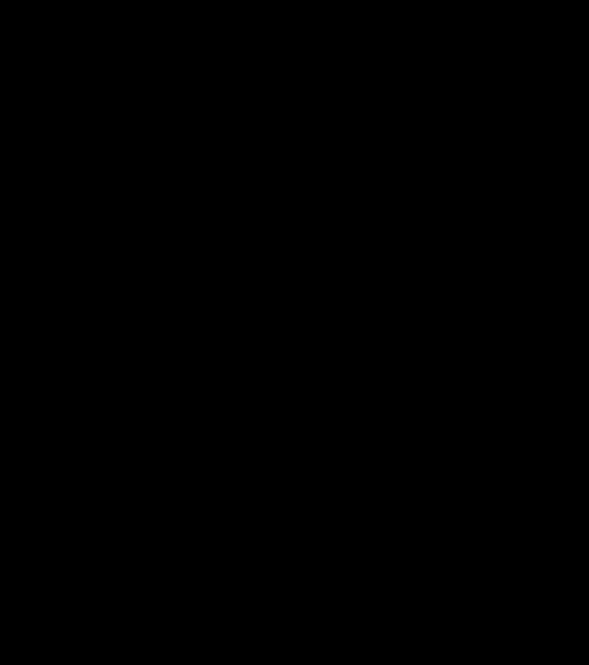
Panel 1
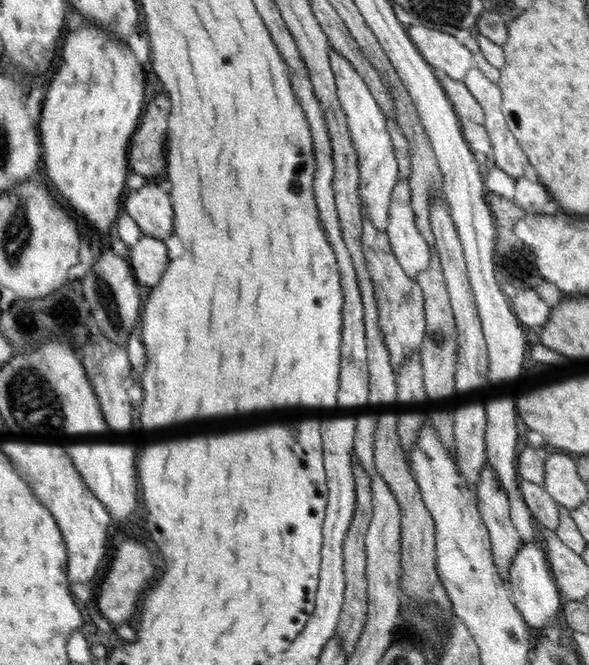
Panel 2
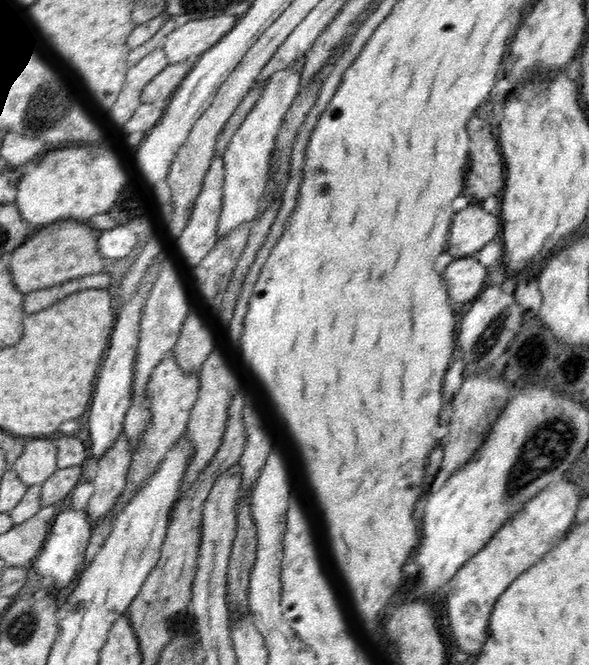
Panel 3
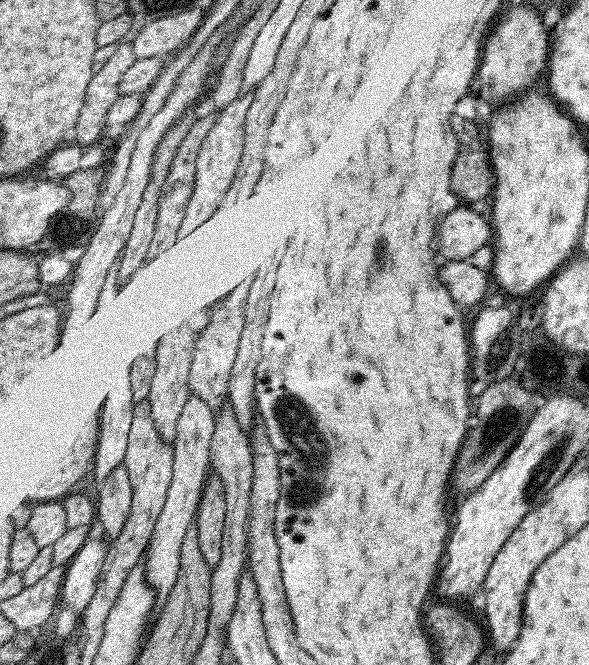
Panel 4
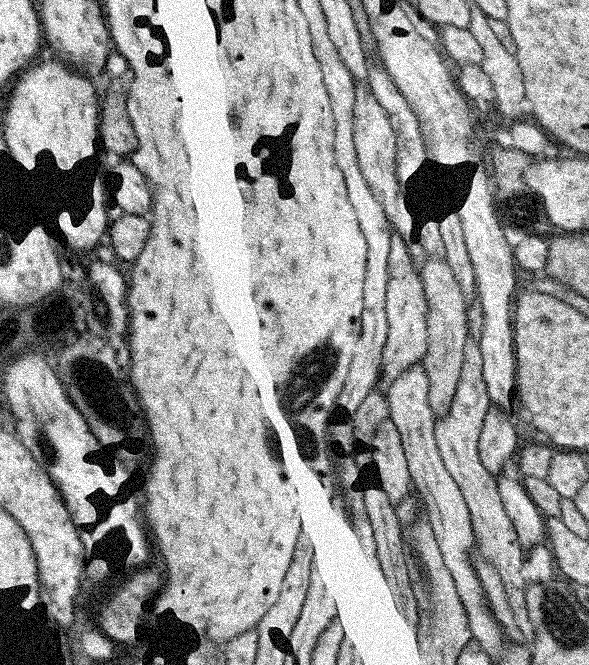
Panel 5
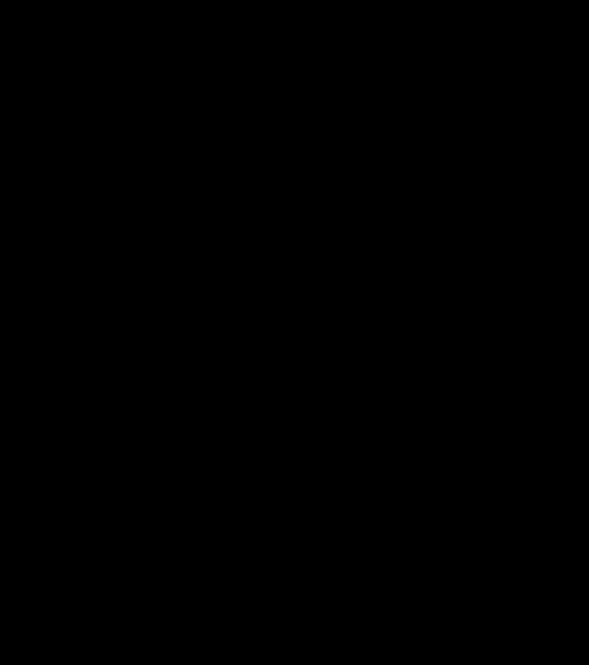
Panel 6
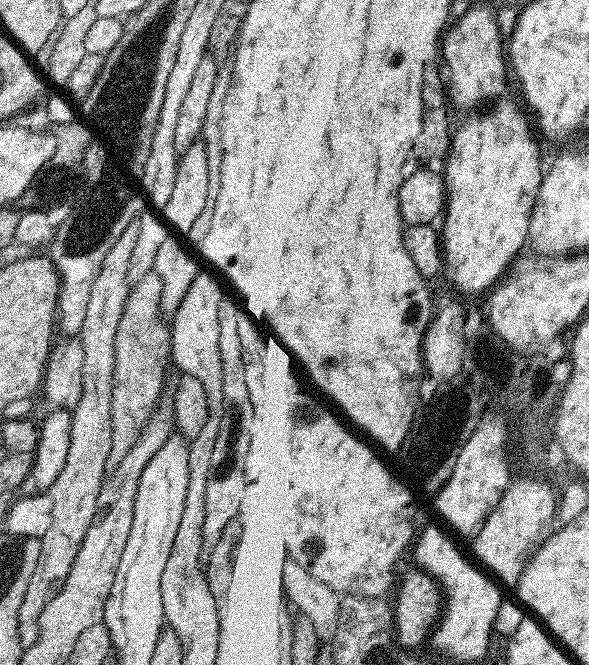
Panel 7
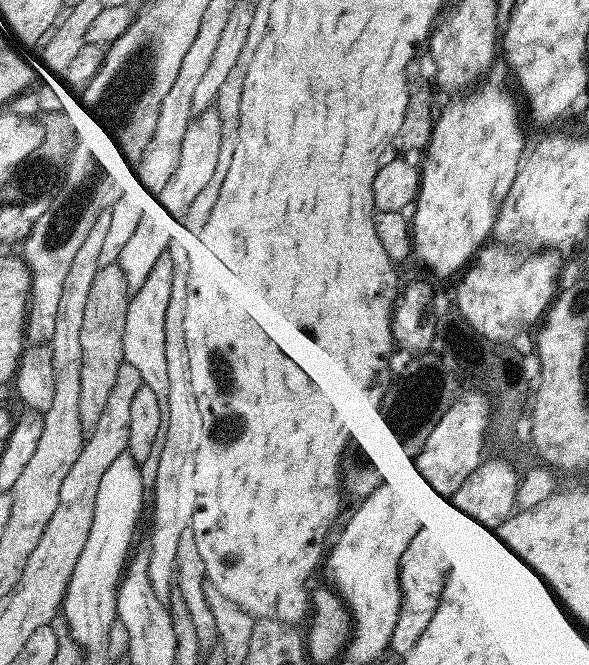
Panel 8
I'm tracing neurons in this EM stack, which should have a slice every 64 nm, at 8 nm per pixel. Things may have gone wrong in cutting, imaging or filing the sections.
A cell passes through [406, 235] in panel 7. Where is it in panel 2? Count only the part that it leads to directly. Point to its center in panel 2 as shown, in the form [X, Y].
[148, 259]

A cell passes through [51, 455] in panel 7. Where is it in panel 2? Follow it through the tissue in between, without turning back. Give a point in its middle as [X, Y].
[531, 589]

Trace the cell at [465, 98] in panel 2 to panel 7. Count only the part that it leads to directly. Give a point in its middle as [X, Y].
[105, 33]

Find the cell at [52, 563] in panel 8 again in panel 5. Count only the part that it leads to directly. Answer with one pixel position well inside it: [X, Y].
[448, 515]

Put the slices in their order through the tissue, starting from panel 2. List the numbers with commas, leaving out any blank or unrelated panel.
2, 3, 4, 5, 8, 7

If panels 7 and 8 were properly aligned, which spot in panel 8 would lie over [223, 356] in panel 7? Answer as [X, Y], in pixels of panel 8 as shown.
[172, 364]

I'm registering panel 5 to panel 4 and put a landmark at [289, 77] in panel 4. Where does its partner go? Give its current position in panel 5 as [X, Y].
[313, 46]

